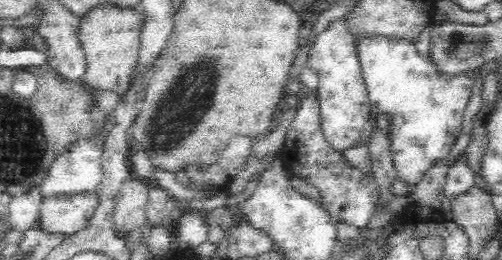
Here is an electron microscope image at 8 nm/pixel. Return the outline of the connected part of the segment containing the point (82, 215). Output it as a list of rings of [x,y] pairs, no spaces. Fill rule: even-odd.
[[[96,194],[42,199],[36,226],[45,234],[61,236],[65,241],[88,227],[97,206]]]

